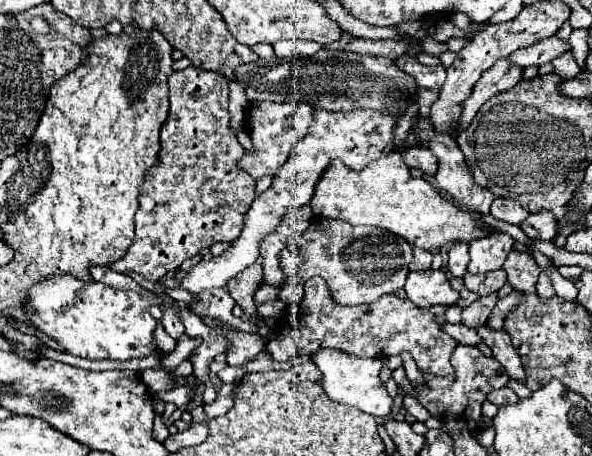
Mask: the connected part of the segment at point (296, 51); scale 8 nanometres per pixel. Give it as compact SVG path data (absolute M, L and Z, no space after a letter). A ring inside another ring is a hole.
M276 41L272 47L274 47L274 51L280 59L288 59L292 55L312 55L320 49L320 45L304 43L304 41L298 41L298 43L294 43L294 41Z

